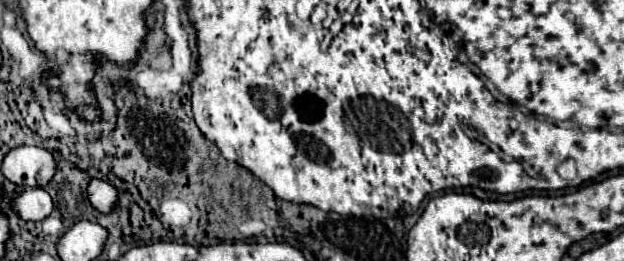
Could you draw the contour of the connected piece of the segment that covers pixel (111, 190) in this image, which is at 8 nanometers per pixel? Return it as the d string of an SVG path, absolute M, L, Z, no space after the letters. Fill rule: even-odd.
M90 178L88 180L88 199L98 212L108 214L114 210L118 202L118 190L104 180Z

